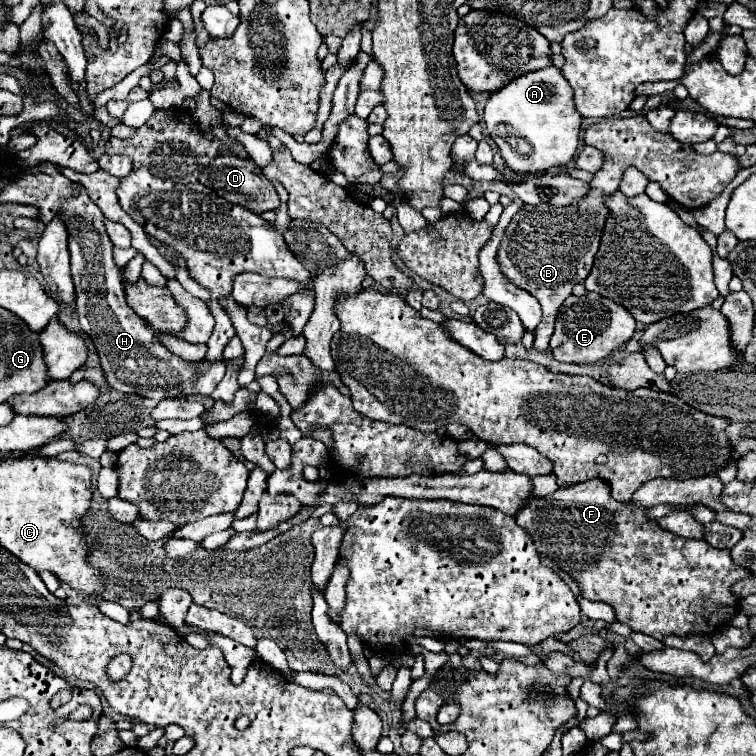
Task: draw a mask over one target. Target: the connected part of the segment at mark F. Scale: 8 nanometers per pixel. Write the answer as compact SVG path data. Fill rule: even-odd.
M592 478L592 482L588 480L572 488L558 488L548 498L532 498L530 504L516 514L516 522L532 536L540 556L550 558L578 582L586 600L610 604L618 622L628 624L634 632L664 640L670 634L710 634L724 626L738 604L738 598L730 588L734 582L752 574L744 572L744 568L736 568L728 550L712 548L710 544L704 544L704 540L672 536L672 532L658 528L656 522L646 520L644 512L644 508L636 508L632 502L622 504L612 500L606 482Z

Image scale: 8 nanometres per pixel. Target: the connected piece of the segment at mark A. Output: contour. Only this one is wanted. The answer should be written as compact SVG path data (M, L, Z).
M546 66L536 72L528 72L510 80L504 88L492 92L484 106L484 124L490 138L502 152L506 164L516 172L544 172L552 166L564 166L572 162L576 148L578 148L578 134L580 134L582 118L576 112L572 88L564 80L562 72L556 66Z

